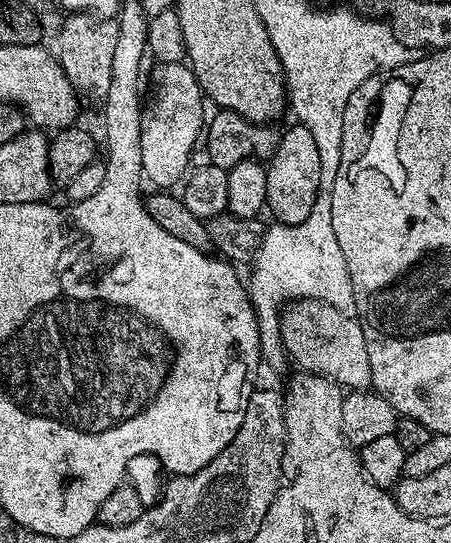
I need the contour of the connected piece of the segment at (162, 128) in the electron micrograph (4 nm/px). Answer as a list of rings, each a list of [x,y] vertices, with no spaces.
[[[157,63],[156,69],[152,72],[152,97],[147,97],[140,113],[140,141],[142,142],[142,176],[160,190],[168,190],[173,186],[179,185],[185,179],[190,165],[193,163],[192,156],[196,152],[195,139],[198,132],[202,129],[202,102],[205,98],[200,91],[198,82],[194,78],[191,68],[187,63],[162,64]]]

